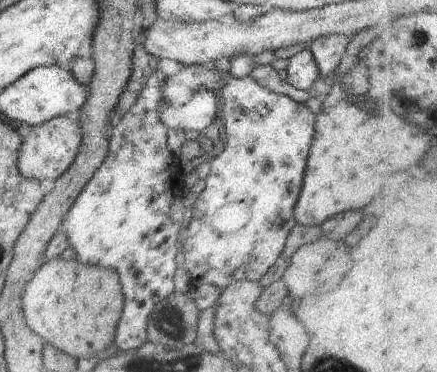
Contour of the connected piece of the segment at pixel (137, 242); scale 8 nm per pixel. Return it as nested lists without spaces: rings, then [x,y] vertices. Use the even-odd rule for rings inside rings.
[[[145,86],[138,95],[134,105],[114,122],[109,138],[109,150],[104,163],[90,178],[86,187],[80,192],[76,201],[62,223],[62,229],[68,236],[80,261],[90,266],[104,266],[114,269],[120,277],[122,287],[130,287],[130,313],[128,313],[128,329],[116,331],[114,345],[118,349],[138,349],[147,342],[147,319],[153,307],[175,292],[174,273],[176,273],[175,257],[179,249],[178,237],[183,229],[184,173],[179,165],[179,158],[170,152],[166,133],[168,127],[159,116],[159,107],[165,102],[165,95],[160,88]]]

